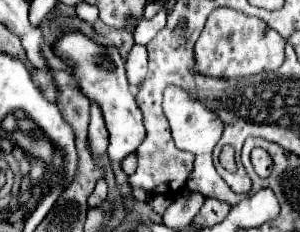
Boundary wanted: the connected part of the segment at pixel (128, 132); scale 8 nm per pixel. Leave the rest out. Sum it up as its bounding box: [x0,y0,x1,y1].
[53,33,145,163]

